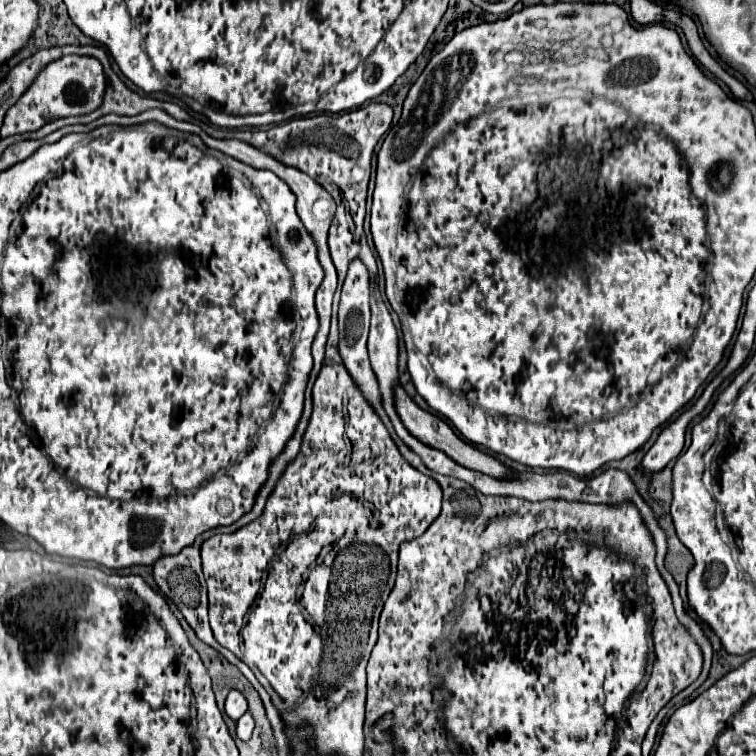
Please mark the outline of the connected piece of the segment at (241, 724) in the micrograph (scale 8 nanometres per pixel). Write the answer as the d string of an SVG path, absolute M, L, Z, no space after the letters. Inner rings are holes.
M247 711L247 713L237 721L237 737L239 737L241 741L249 741L249 739L251 739L251 733L253 733L253 727L255 727L253 717L251 717L251 713Z

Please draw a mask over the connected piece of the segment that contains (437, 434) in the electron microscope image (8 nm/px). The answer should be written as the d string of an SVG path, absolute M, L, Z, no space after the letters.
M397 387L397 391L395 391L395 403L397 403L399 417L405 421L405 427L407 427L417 439L421 439L423 443L427 443L427 445L431 445L431 447L437 447L439 451L447 453L451 459L457 459L457 463L461 463L461 465L467 467L467 469L481 471L481 473L491 475L491 477L497 477L497 479L509 477L509 469L507 469L503 463L499 463L499 461L497 461L495 457L491 457L491 455L485 455L485 453L477 451L473 445L461 441L461 439L451 431L451 427L449 427L445 421L441 421L441 419L439 419L437 415L433 415L433 413L427 413L427 411L423 411L423 409L419 409L419 407L411 401L411 397L403 391L403 387Z

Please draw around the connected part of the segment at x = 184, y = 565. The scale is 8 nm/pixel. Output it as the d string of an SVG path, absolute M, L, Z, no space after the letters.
M205 535L197 537L193 547L185 547L185 551L177 553L177 555L165 555L165 559L157 559L157 563L153 565L153 579L157 583L157 587L165 593L165 597L169 601L175 603L175 607L181 611L181 615L187 619L187 623L191 625L191 629L195 631L195 635L207 643L209 647L217 649L221 647L209 627L209 619L207 619L207 584L203 571L201 571L201 557L199 557L199 549L201 549L201 541Z

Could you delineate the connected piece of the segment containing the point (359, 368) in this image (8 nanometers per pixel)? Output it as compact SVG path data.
M353 259L353 263L349 265L345 283L343 283L343 291L341 291L341 303L339 303L339 351L343 357L343 363L347 367L347 371L351 373L353 381L361 387L365 399L371 403L371 407L375 407L375 411L379 411L381 419L385 415L385 409L381 407L381 391L377 387L377 377L373 375L371 363L369 363L369 353L367 353L367 333L369 333L369 317L371 317L371 309L369 309L369 271L365 267L365 263L361 259Z

